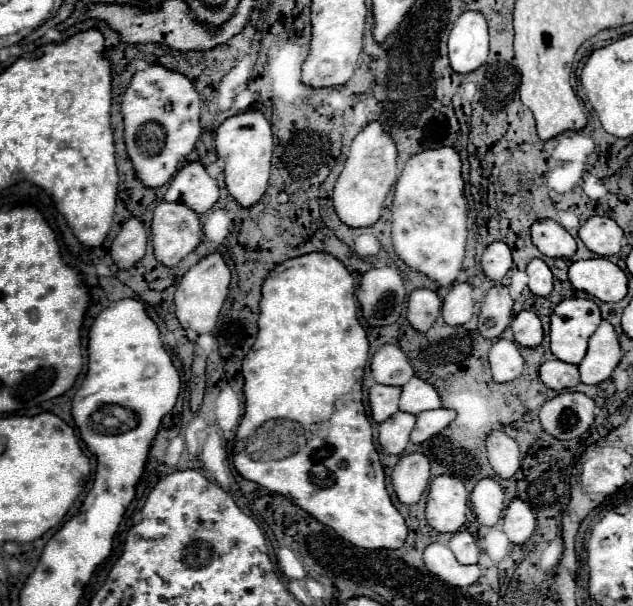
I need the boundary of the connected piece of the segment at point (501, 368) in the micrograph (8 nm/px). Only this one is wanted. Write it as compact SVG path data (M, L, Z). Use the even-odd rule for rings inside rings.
M498 338L490 348L490 368L496 382L516 380L524 370L524 358L518 350L518 344Z

